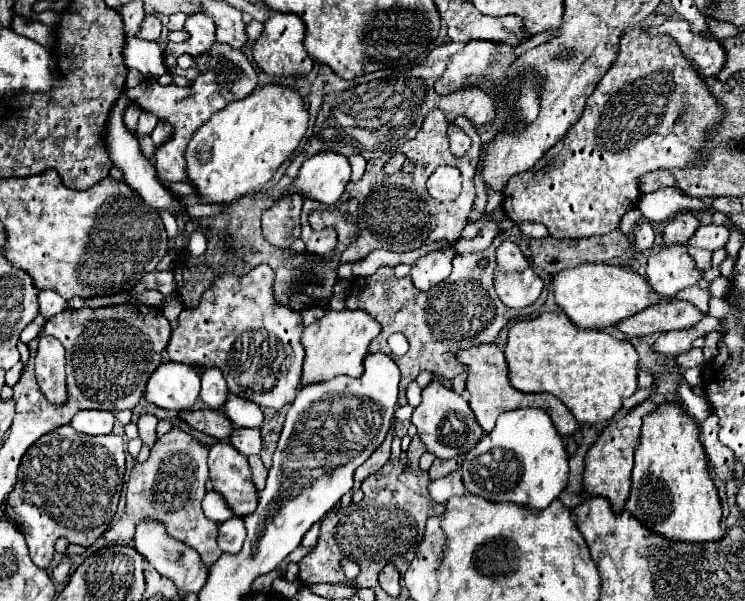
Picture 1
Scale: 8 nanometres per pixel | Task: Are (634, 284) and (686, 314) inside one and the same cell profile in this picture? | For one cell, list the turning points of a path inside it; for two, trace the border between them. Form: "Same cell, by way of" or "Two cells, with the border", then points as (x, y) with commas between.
Two cells, with the border (618, 321), (636, 316), (638, 313), (644, 312), (644, 309), (660, 304), (662, 301), (673, 300), (687, 301), (689, 304), (697, 307), (703, 314)

